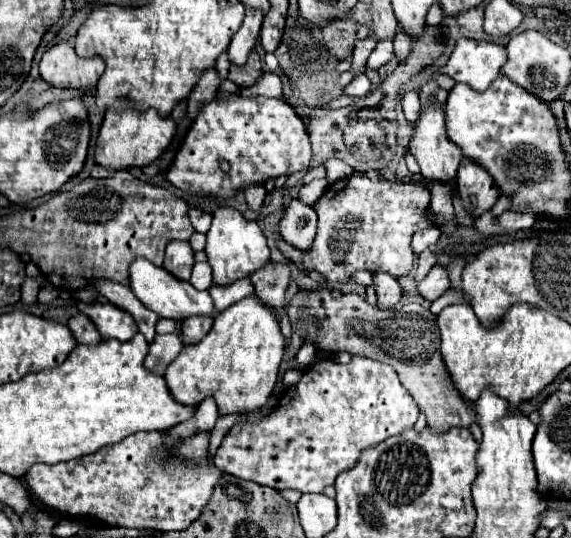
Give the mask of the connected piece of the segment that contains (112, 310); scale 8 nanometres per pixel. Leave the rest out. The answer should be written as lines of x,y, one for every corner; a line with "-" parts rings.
78,300
77,308
81,313
87,313
87,317
95,323
95,327
103,339
127,341
137,333
137,325
135,325
133,317
111,303
89,305

